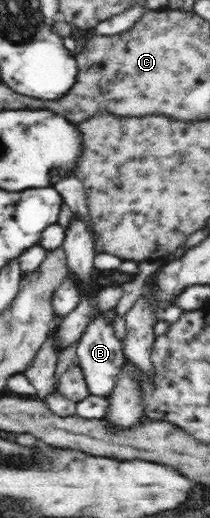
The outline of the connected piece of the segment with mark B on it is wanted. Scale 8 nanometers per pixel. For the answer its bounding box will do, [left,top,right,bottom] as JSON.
[76,312,125,398]

